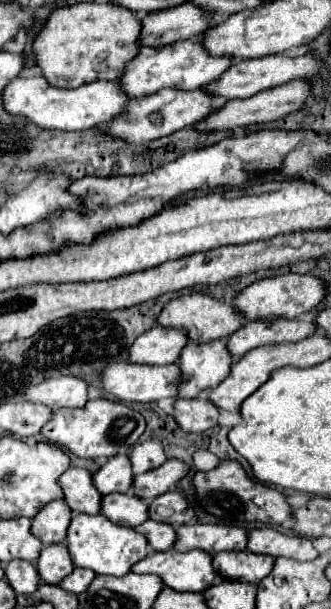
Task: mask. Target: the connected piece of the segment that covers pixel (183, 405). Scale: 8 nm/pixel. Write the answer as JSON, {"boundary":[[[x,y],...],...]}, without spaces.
{"boundary":[[[176,400],[172,416],[184,432],[204,432],[218,424],[218,408],[208,400]]]}

